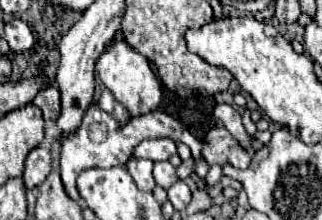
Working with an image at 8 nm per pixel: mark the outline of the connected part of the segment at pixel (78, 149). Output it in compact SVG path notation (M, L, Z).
M91 104L89 110L85 112L85 118L79 126L79 130L71 136L71 138L65 138L61 142L60 153L60 174L63 184L65 184L65 190L67 194L73 198L73 200L79 200L79 194L75 190L75 180L79 176L81 170L85 168L91 168L91 166L103 166L103 168L111 168L111 166L125 166L127 158L133 156L133 150L135 146L141 142L141 140L147 140L147 138L161 138L161 136L167 136L167 138L173 138L175 142L183 142L191 148L191 154L195 158L195 174L203 180L209 166L205 160L201 160L201 142L183 126L179 124L177 120L173 120L169 114L161 112L161 110L153 110L153 112L147 112L147 114L139 114L139 116L131 116L127 120L127 124L117 124L117 120L107 114L105 110L99 108L99 104Z

